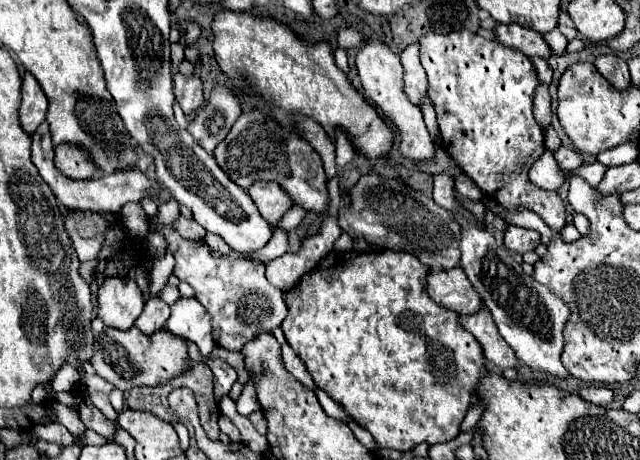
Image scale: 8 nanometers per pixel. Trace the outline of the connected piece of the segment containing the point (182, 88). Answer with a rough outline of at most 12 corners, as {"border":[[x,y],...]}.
{"border":[[174,74],[174,94],[184,114],[204,104],[198,76]]}

